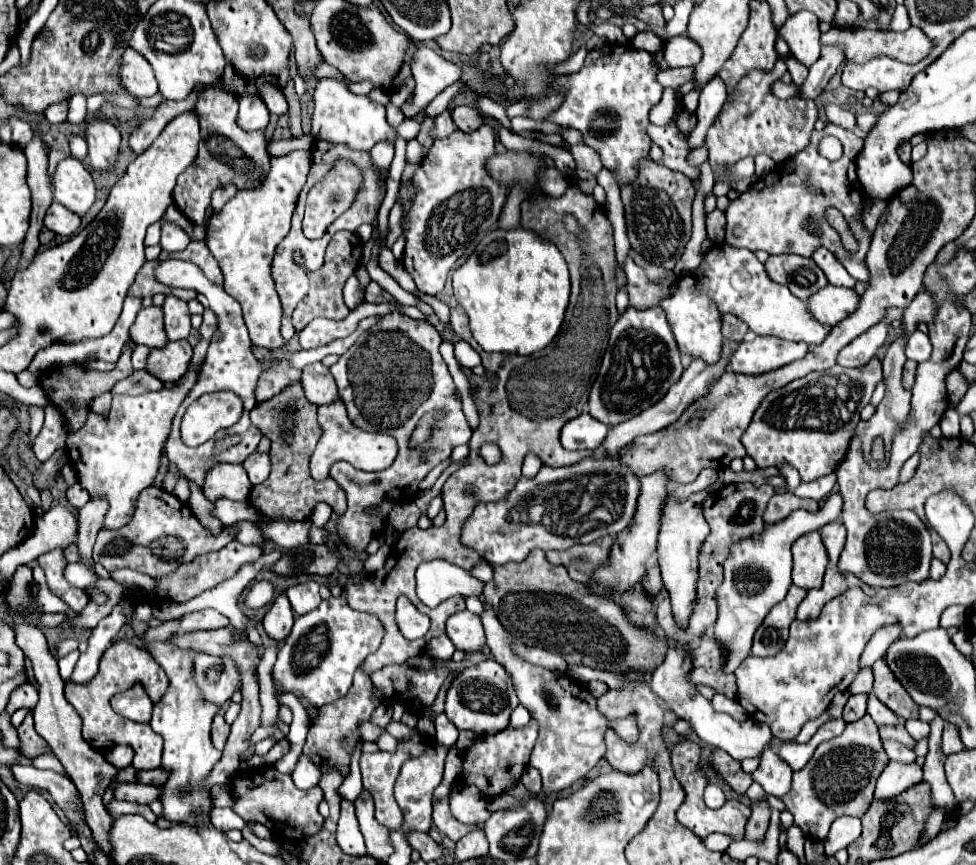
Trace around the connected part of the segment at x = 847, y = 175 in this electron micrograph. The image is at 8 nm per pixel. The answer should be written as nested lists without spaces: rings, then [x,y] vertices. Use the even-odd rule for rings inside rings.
[[[825,123],[823,131],[815,131],[811,135],[809,147],[805,151],[799,151],[791,159],[779,163],[769,175],[757,179],[755,185],[751,185],[749,191],[739,195],[735,201],[729,203],[725,215],[727,215],[727,235],[725,241],[733,247],[745,247],[749,251],[763,249],[769,255],[781,255],[781,253],[795,253],[803,257],[811,257],[817,247],[827,247],[847,269],[847,273],[857,279],[867,283],[869,281],[869,271],[865,265],[865,253],[871,243],[871,233],[865,229],[863,223],[857,223],[853,215],[857,215],[857,207],[861,207],[861,185],[857,183],[857,173],[855,173],[855,157],[863,147],[863,139],[857,137],[855,133],[833,125]],[[825,135],[833,135],[843,143],[843,157],[839,161],[827,161],[817,153],[819,139]],[[805,181],[813,189],[821,189],[823,195],[817,195],[805,187]],[[829,207],[839,209],[855,239],[859,241],[859,251],[857,253],[847,253],[843,245],[839,243],[837,231],[827,223],[825,211]]]

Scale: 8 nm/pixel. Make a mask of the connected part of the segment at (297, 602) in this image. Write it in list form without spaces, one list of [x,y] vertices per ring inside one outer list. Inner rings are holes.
[[[307,581],[301,585],[295,585],[287,591],[287,599],[291,603],[291,609],[297,617],[313,611],[319,607],[321,597],[319,597],[319,585],[315,581]]]

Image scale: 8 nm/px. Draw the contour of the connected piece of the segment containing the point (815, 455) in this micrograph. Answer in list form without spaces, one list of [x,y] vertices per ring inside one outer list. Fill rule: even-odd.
[[[873,357],[865,367],[849,369],[835,365],[829,371],[809,373],[779,391],[771,391],[755,411],[741,439],[747,455],[755,459],[757,467],[791,463],[799,471],[803,483],[829,475],[845,457],[849,439],[859,423],[859,413],[871,401],[871,393],[879,381],[881,363]]]

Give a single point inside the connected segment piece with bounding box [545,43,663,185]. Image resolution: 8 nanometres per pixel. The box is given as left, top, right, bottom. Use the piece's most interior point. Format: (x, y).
(608, 100)

